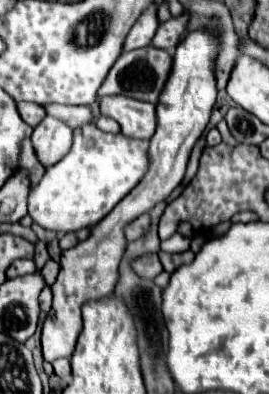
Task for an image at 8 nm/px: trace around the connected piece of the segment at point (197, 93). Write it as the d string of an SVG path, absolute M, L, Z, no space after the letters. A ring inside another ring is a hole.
M198 27L190 31L184 41L176 47L172 57L172 69L168 81L160 93L156 103L158 127L148 147L148 171L142 181L100 221L92 227L92 235L86 241L80 241L76 247L62 251L60 259L60 275L50 287L54 293L52 309L42 325L42 351L46 361L54 361L60 357L70 359L76 339L82 331L80 307L88 299L102 299L112 295L114 283L118 281L118 265L122 261L126 249L126 237L122 235L122 227L136 219L148 209L166 199L184 179L186 165L190 159L190 151L194 143L204 133L212 107L216 103L216 59L220 53L220 31L216 27Z

